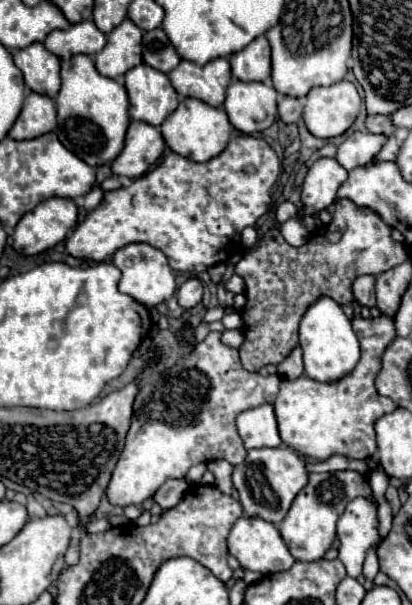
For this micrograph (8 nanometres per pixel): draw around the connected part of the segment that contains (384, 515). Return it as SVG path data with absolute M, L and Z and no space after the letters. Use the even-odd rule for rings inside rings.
M381 501L381 503L379 503L377 517L379 517L379 537L381 537L381 541L383 541L383 539L389 535L389 531L391 531L391 519L393 519L391 507L389 507L387 501Z

